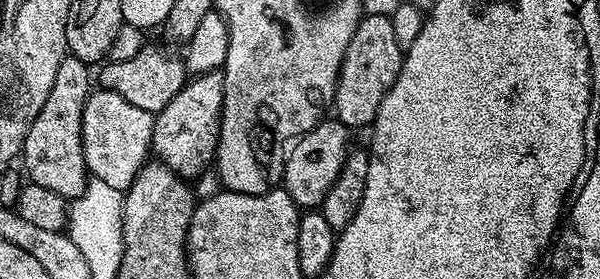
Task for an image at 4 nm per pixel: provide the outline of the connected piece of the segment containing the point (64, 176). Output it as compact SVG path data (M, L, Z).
M71 56L64 57L62 64L58 64L50 96L46 96L42 112L38 112L34 124L30 124L22 151L22 170L27 181L42 184L42 188L50 188L66 200L77 198L90 177L82 152L82 108L94 86L93 75L91 78L88 70L89 63Z

